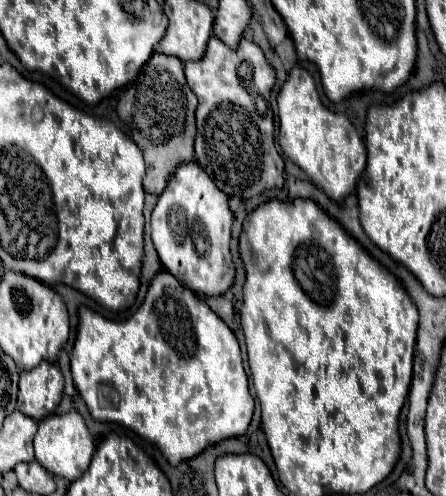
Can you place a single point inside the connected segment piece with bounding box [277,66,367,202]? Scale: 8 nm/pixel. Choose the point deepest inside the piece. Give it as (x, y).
(324, 145)

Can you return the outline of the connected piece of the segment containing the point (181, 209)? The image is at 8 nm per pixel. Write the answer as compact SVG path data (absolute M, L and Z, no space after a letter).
M195 160L179 164L151 214L151 238L165 270L195 294L225 294L235 276L233 266L227 262L231 222L233 214L227 206L227 196L215 188L205 170Z

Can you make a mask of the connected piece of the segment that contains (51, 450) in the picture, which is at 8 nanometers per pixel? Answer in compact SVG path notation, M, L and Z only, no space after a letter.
M79 412L51 414L39 422L39 430L35 434L35 458L47 472L57 474L65 480L77 480L77 476L81 476L85 468L89 468L93 452L95 452L95 442Z

